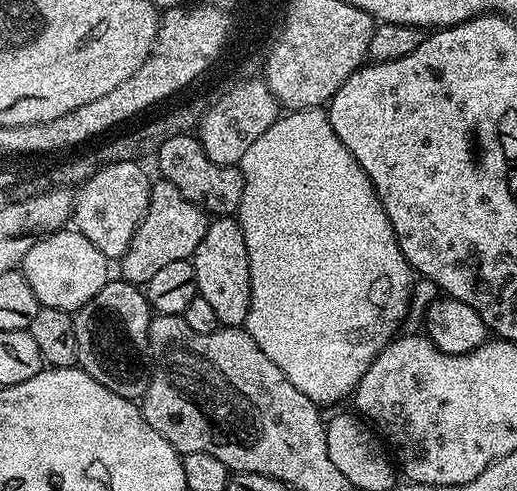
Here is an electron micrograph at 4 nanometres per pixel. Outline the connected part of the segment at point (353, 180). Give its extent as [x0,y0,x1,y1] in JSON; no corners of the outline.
[236,108,416,406]

